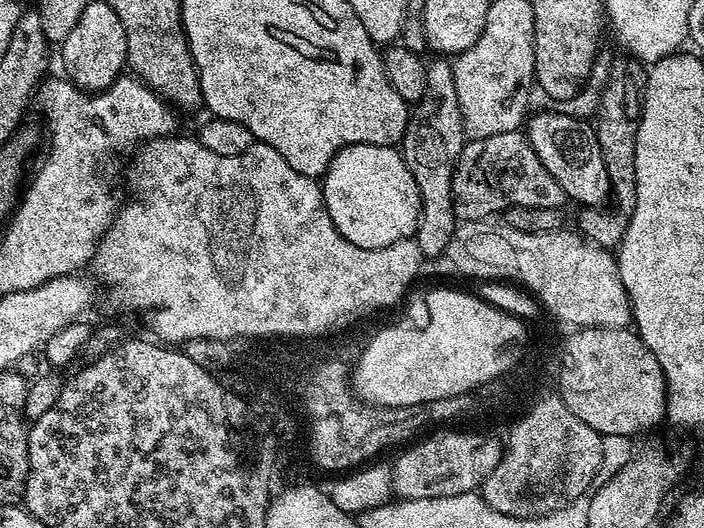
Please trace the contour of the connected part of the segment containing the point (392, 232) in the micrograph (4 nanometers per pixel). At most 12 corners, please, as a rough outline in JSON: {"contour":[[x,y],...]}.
{"contour":[[386,144],[342,149],[324,205],[342,238],[415,237],[422,198]]}

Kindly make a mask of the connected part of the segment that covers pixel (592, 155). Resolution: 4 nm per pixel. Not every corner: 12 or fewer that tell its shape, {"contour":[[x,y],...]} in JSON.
{"contour":[[527,117],[534,154],[569,201],[600,206],[610,174],[587,119]]}

